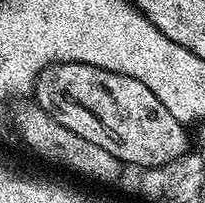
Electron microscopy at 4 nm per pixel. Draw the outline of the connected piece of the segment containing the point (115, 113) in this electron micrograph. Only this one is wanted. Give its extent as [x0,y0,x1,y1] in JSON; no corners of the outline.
[33,63,188,169]

